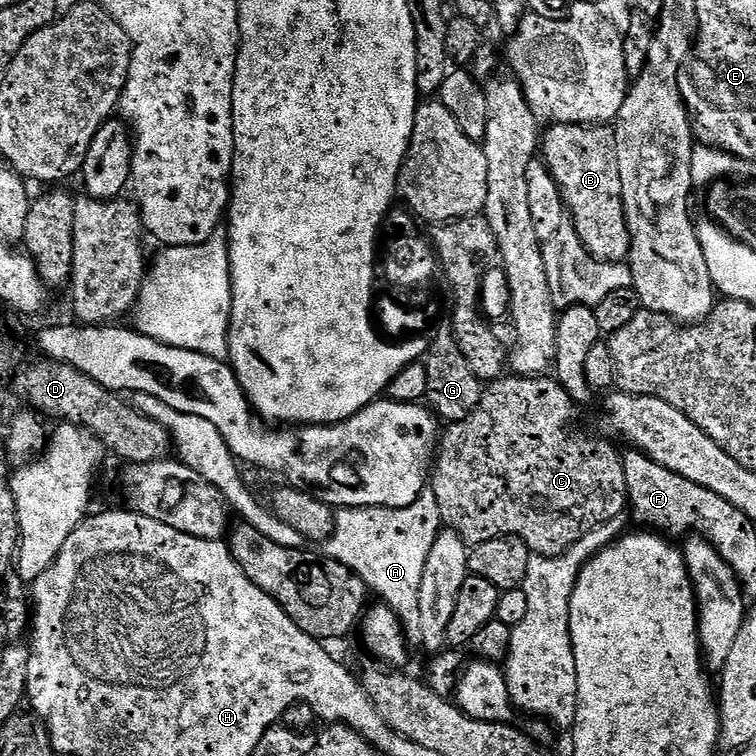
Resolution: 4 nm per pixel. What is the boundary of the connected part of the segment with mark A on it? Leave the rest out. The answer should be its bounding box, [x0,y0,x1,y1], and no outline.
[326,508,434,634]

